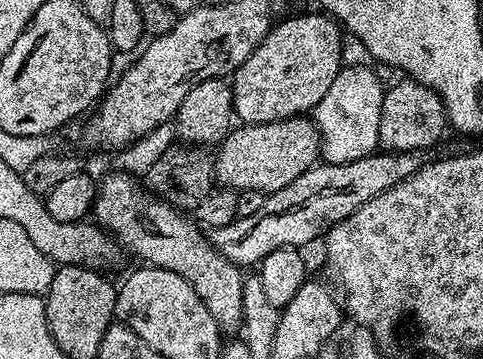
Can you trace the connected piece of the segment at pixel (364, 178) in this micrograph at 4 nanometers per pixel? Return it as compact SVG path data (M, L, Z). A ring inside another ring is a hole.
M379 150L372 156L356 158L347 164L319 162L300 174L296 182L284 190L269 193L262 209L251 216L239 216L228 226L213 229L208 239L216 251L239 266L257 266L272 250L301 249L323 235L324 229L334 222L346 220L364 202L376 198L384 190L410 179L420 167L419 157L412 152ZM323 227L323 228L322 228Z

